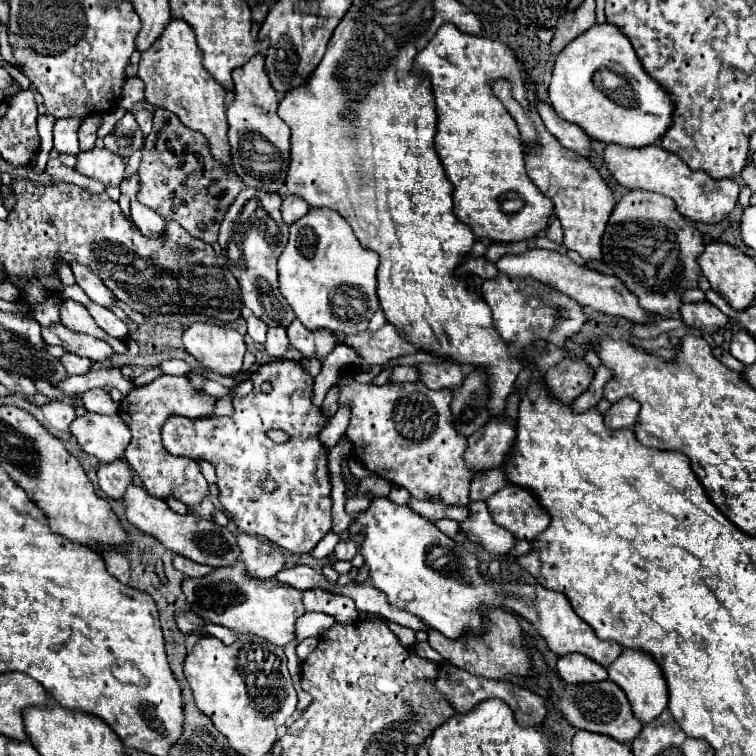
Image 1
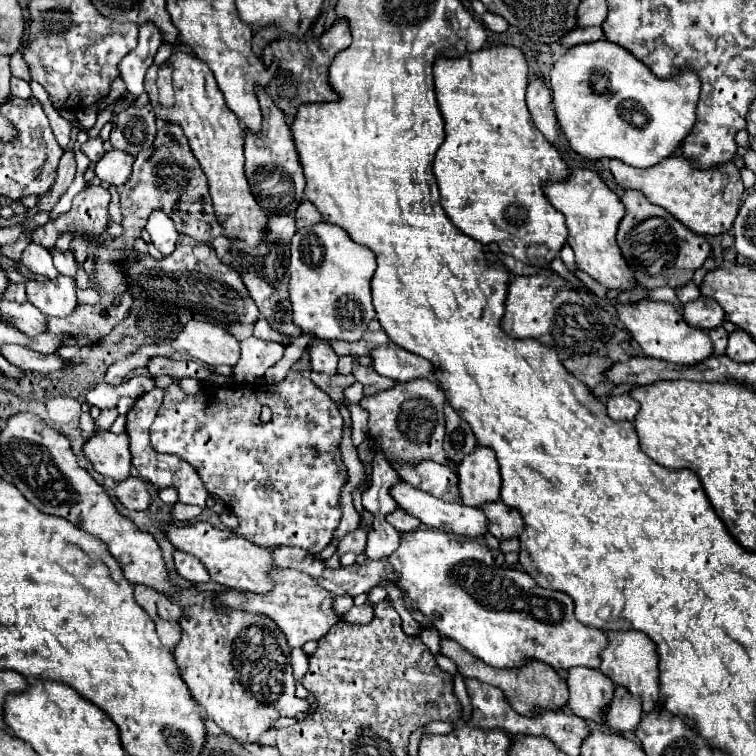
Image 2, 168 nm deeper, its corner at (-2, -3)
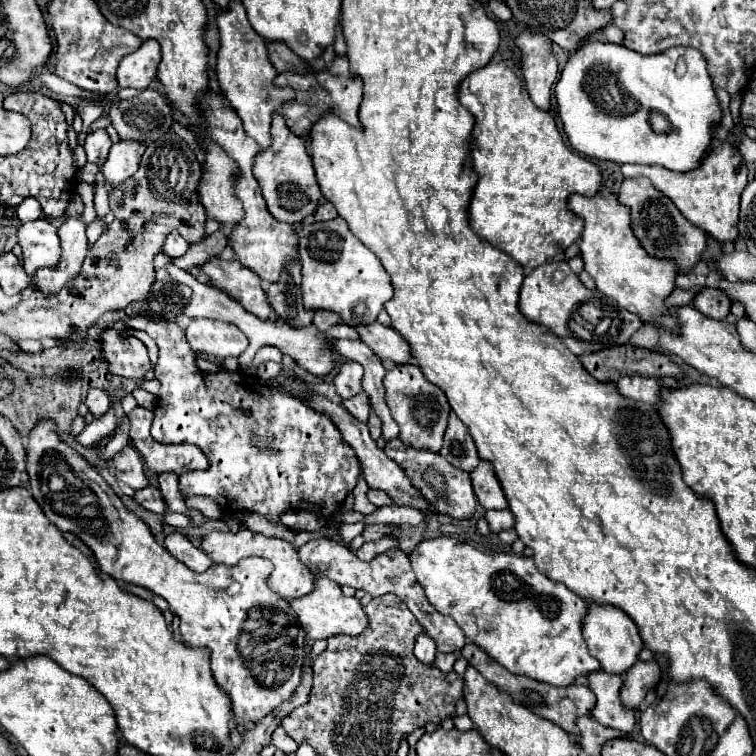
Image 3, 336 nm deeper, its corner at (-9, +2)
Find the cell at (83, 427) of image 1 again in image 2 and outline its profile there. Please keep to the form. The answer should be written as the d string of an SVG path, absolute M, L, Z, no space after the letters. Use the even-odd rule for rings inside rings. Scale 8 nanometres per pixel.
M99 432L91 440L87 440L87 444L83 446L83 452L99 474L115 482L131 476L129 474L131 472L129 438L125 434Z

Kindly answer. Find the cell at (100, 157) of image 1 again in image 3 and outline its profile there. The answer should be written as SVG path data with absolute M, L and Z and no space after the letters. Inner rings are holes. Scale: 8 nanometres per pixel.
M120 141L112 145L110 155L102 165L102 173L106 181L112 185L120 185L126 179L130 179L138 171L138 163L144 149L146 143L138 143L138 141Z

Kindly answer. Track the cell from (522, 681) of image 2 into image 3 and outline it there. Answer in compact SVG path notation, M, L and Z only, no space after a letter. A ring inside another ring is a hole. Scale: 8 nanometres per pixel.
M466 643L462 647L462 653L460 653L472 667L476 667L484 679L488 683L492 683L494 687L498 687L500 691L504 691L506 695L510 695L514 699L514 703L530 709L532 713L556 723L558 727L562 727L564 731L568 733L574 733L576 735L576 717L580 715L590 715L590 707L594 707L594 693L590 691L588 685L582 685L582 687L576 687L576 685L568 685L568 687L554 687L554 685L548 685L548 683L542 683L542 681L536 681L536 679L530 679L530 677L522 677L522 675L514 675L510 671L506 671L500 663L496 663L494 659L490 659L482 649L478 649L474 643Z

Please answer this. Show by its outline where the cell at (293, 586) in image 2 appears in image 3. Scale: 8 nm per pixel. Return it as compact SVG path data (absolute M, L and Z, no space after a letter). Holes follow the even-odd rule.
M326 577L314 579L314 589L298 599L288 601L292 611L298 617L298 623L302 625L306 637L310 641L316 639L328 639L330 635L348 633L348 635L360 635L366 629L366 613L362 611L362 605L356 597L346 597L340 589L340 585L334 585L334 581Z

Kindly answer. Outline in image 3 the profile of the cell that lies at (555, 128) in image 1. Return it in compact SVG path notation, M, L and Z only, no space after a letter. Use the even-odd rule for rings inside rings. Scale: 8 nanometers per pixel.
M522 33L516 39L522 49L522 75L528 85L530 99L542 111L550 109L552 85L558 75L558 65L552 55L550 43L544 35Z

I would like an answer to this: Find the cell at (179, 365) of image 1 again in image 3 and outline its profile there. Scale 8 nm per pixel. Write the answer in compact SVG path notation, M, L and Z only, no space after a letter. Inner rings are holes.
M90 389L86 395L86 405L88 405L90 413L94 413L94 417L106 413L108 403L110 403L110 399L108 399L108 393L104 389Z

